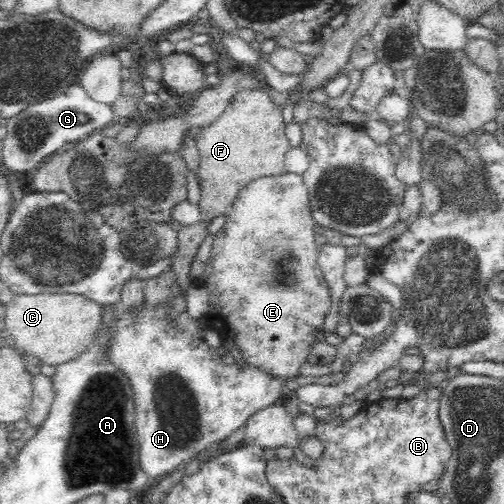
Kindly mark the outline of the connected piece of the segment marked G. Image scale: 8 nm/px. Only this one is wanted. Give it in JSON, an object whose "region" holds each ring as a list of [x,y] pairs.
{"region":[[[78,82],[69,86],[66,92],[60,92],[53,98],[34,103],[24,110],[7,118],[7,126],[2,154],[4,167],[11,171],[24,173],[39,166],[47,157],[60,151],[115,121],[109,104],[92,100]]]}

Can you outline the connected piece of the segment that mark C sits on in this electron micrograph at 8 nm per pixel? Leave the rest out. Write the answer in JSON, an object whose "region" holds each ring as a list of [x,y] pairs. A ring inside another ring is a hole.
{"region":[[[78,294],[18,295],[6,304],[5,329],[17,350],[38,356],[44,365],[58,366],[82,354],[100,331],[104,306]]]}

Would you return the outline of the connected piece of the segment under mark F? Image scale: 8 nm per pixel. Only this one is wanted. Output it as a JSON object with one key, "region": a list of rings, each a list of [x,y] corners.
{"region":[[[269,87],[243,90],[237,92],[225,111],[210,126],[195,130],[193,132],[196,147],[199,153],[200,185],[202,185],[200,207],[202,221],[211,222],[213,218],[227,215],[238,194],[249,184],[251,180],[287,174],[285,156],[291,148],[290,141],[285,133],[282,118],[282,106],[278,106],[269,92]]]}

